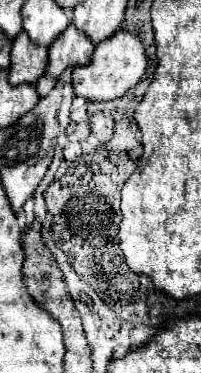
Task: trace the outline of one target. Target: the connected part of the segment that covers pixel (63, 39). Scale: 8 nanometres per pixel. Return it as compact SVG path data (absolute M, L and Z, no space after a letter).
M69 25L49 47L49 65L45 75L57 79L67 67L87 65L93 49L95 45L85 37L85 33L81 33L75 25Z

